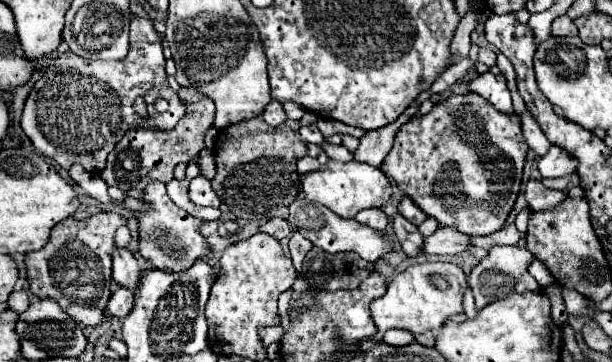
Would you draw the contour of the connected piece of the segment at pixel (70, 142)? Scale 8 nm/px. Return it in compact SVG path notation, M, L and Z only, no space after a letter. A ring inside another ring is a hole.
M132 18L130 22L130 50L122 60L88 60L82 56L74 56L72 50L66 50L58 56L42 74L42 78L34 84L32 92L26 98L24 112L20 118L20 126L24 134L30 138L34 148L50 158L64 170L70 170L74 164L80 164L86 172L100 172L106 166L106 156L114 150L118 140L130 128L154 128L160 132L170 132L186 114L186 104L178 98L178 94L168 86L166 80L166 58L162 54L162 34L154 28L150 18ZM158 98L168 100L170 108L166 112L156 112L154 102Z

